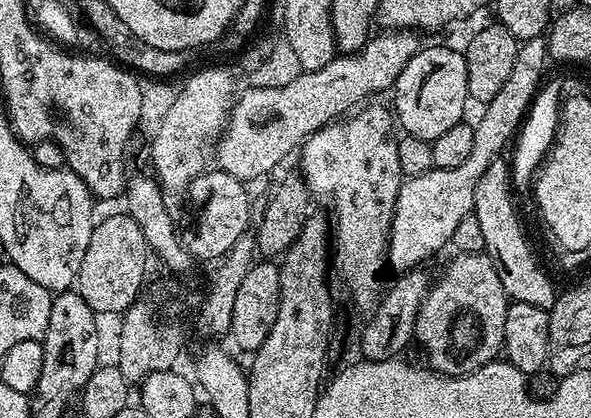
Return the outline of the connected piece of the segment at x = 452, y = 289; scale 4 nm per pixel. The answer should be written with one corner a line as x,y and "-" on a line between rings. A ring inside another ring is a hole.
487,252
464,253
456,257
444,269
440,278
435,278
429,288
424,302
416,316
415,344
420,344
424,352
427,368
433,373
440,373
444,377
461,377
467,373
478,371
486,363
497,360
504,348
504,328
506,327
506,311
510,304
508,293
502,287
502,279
498,279
496,263

